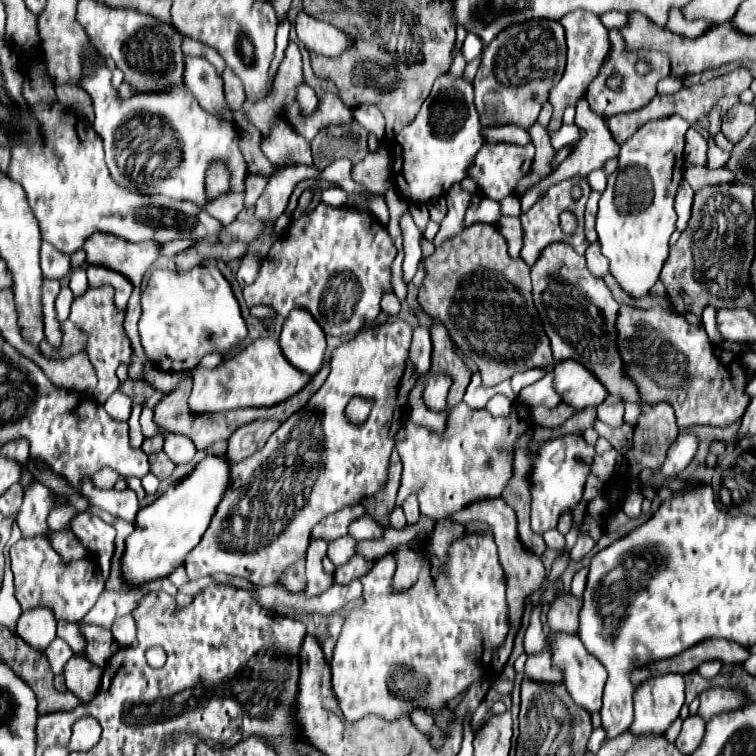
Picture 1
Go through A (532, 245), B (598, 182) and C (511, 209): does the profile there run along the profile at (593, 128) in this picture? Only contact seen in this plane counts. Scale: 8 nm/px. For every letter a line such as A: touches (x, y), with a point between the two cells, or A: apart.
A: touches (554, 185)
B: touches (593, 170)
C: touches (520, 204)

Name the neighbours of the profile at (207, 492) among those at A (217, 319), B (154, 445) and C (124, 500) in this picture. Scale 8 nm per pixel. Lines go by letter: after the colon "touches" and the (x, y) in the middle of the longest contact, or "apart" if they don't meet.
A: apart
B: apart
C: touches (135, 514)

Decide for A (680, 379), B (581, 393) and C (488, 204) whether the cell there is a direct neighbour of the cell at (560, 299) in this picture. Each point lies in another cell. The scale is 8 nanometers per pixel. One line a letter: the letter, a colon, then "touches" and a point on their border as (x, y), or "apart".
A: touches (620, 357)
B: touches (587, 369)
C: apart

